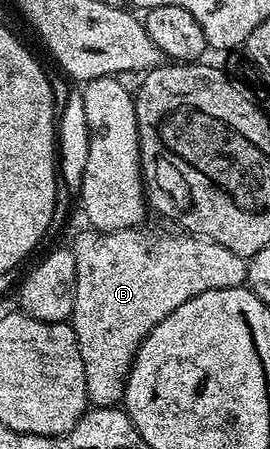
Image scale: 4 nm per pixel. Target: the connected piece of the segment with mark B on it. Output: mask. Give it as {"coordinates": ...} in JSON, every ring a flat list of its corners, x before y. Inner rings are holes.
{"coordinates":[[139,227,123,228,113,232,87,230,70,241,74,258,76,281,72,284,72,314,70,323,78,338,78,350,82,354,82,366,86,370,88,399,97,408,111,408,124,398,124,387,136,357,140,343,148,337,150,330,162,322,182,302,190,302,206,290,238,288,248,279,248,260,226,250,213,240,197,238,191,234,180,236,156,236,152,241,140,233]]}

